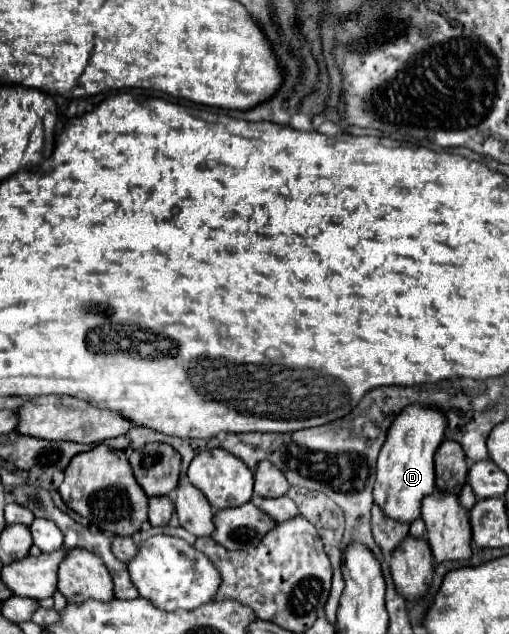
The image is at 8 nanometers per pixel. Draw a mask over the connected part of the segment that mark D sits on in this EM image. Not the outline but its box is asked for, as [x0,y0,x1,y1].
[374,406,446,524]

